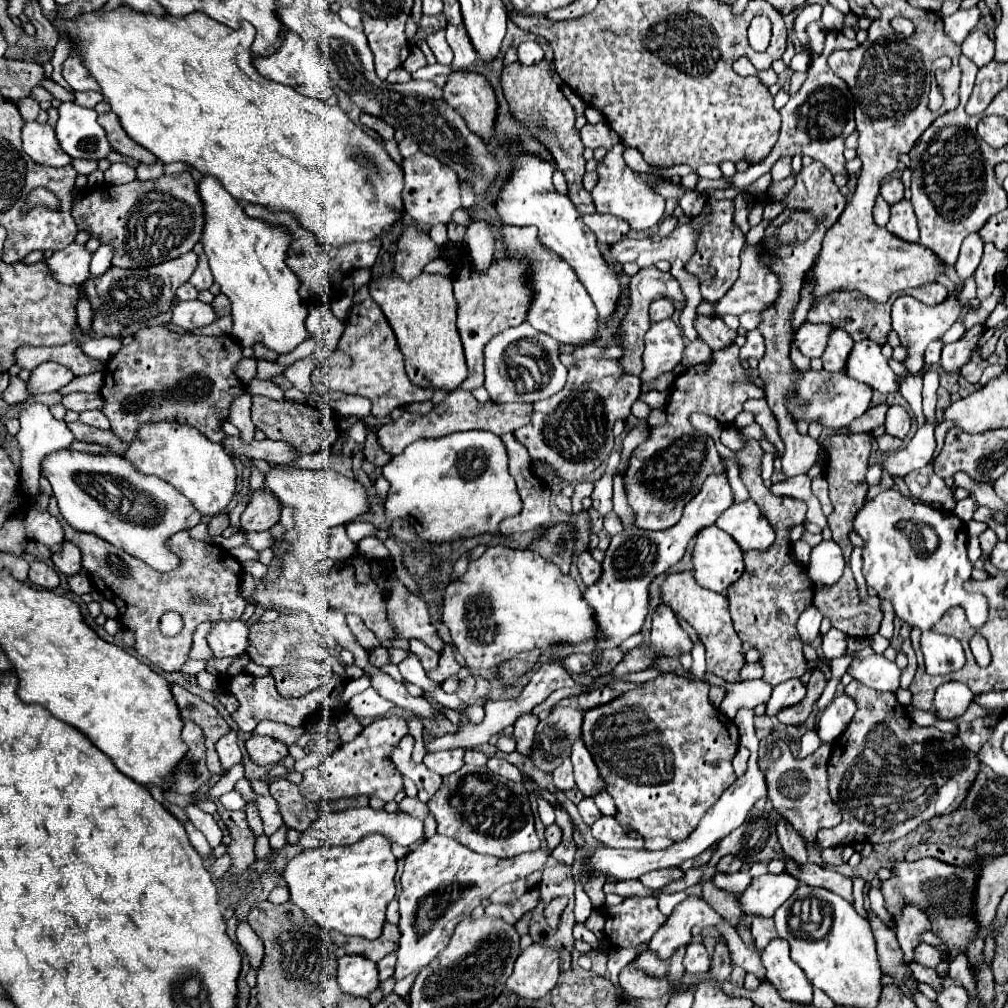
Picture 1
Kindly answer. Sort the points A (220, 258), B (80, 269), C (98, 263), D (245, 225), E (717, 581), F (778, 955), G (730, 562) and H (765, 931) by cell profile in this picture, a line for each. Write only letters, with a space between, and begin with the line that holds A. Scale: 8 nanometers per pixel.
A D
B
C
E G
F
H

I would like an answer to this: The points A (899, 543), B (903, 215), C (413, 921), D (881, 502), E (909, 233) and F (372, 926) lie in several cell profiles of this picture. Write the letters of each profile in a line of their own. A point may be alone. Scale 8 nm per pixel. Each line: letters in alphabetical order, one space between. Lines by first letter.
A D
B E
C
F

